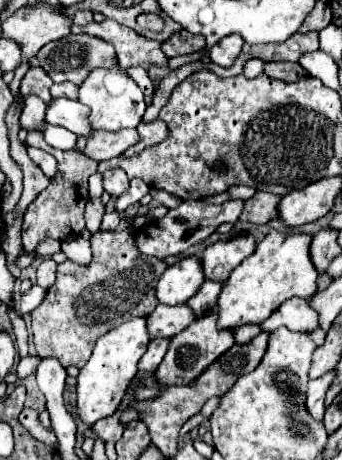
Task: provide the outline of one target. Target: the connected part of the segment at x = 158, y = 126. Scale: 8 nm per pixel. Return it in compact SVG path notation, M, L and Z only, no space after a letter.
M155 119L155 121L151 121L151 123L143 123L141 127L139 127L139 141L133 145L133 147L129 147L127 151L125 151L125 157L135 157L135 155L139 155L143 149L147 149L147 147L153 147L153 145L159 145L161 141L165 141L165 137L167 137L167 125L161 121L161 119Z

